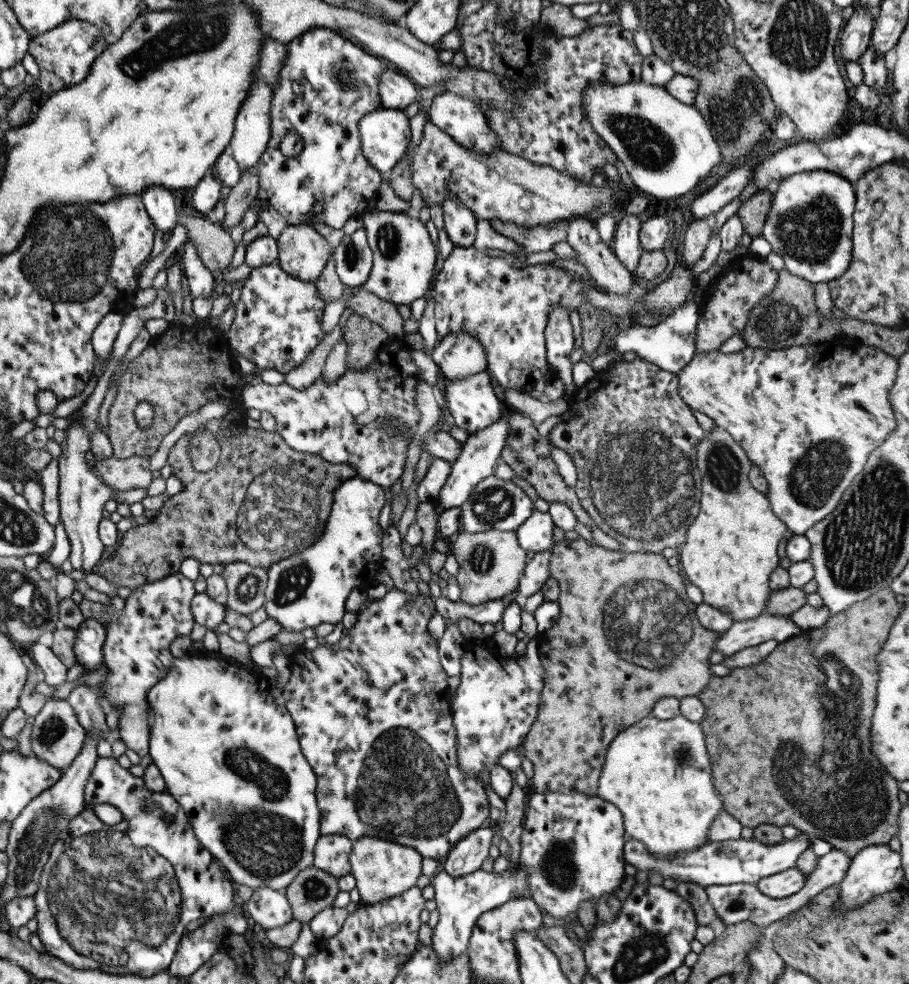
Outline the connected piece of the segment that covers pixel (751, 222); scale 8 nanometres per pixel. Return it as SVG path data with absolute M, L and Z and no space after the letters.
M760 190L744 201L738 211L737 215L742 221L744 232L752 238L762 236L768 211L772 207L772 197L774 197L773 190Z

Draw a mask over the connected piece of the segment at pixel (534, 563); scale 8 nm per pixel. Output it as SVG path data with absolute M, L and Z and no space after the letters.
M551 550L536 553L526 568L519 581L518 594L520 599L537 594L549 579Z

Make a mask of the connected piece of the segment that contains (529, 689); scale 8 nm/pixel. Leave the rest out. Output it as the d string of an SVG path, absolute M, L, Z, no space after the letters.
M487 636L481 640L465 639L462 645L464 650L461 662L460 685L452 692L451 710L453 723L457 736L458 768L464 776L478 779L482 770L489 770L493 765L498 765L498 758L515 749L525 741L525 736L530 732L540 706L540 694L544 688L546 671L541 661L539 652L539 636L527 640L526 652L521 658L516 656L502 656L496 648L493 638Z

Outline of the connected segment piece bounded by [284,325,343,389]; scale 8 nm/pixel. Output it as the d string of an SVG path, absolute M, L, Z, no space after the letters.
M337 325L329 335L324 336L322 344L318 345L310 353L310 356L304 360L304 363L284 374L284 382L290 383L296 389L304 389L314 383L322 375L328 354L342 338L342 328Z

